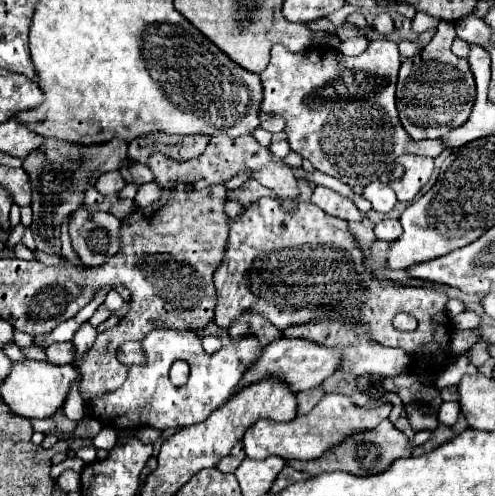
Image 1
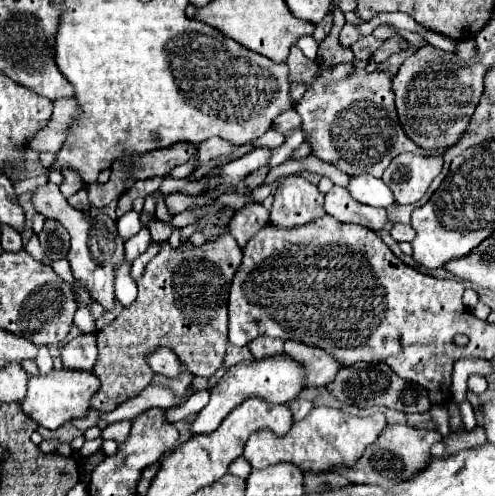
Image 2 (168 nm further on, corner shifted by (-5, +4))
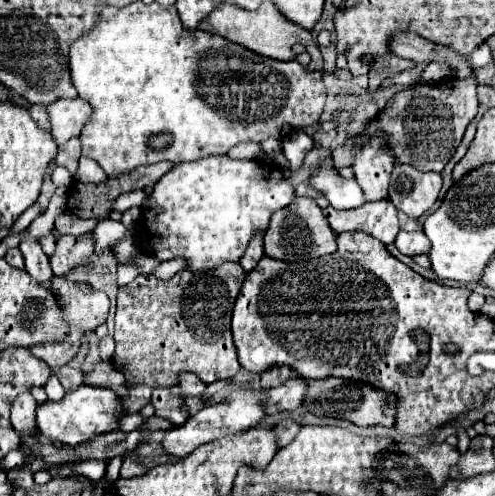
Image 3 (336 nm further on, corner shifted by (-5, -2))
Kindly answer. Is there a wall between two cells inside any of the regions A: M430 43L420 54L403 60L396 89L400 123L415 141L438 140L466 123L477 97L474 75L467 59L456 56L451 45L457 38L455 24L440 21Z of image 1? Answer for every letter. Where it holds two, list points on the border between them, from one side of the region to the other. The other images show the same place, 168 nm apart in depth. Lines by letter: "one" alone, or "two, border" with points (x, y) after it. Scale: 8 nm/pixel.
A: one

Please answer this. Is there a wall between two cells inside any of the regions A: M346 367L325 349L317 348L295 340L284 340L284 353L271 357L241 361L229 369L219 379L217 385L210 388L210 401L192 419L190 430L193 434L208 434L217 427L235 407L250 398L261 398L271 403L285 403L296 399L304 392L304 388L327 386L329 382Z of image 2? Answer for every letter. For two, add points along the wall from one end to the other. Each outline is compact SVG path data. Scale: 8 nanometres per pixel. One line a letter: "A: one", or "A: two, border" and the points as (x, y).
A: two, border (284, 353), (306, 364), (306, 387)

